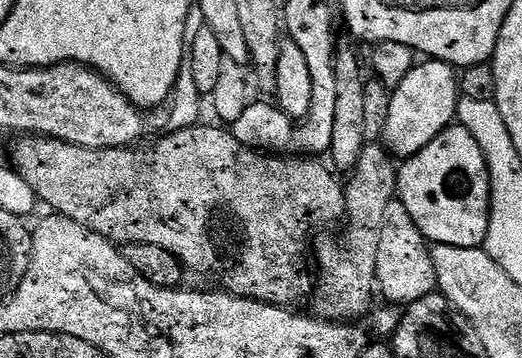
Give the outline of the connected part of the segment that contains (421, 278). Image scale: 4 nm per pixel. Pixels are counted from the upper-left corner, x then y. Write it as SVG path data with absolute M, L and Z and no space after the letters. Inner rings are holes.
M395 200L391 204L387 204L387 212L383 212L383 224L379 231L379 252L377 253L377 285L379 291L386 303L396 304L398 307L408 307L411 302L418 302L434 293L438 289L437 273L435 272L435 264L433 263L433 252L430 243L423 236L423 232L415 224L415 220L411 220L411 212L407 212L407 208L400 200Z

